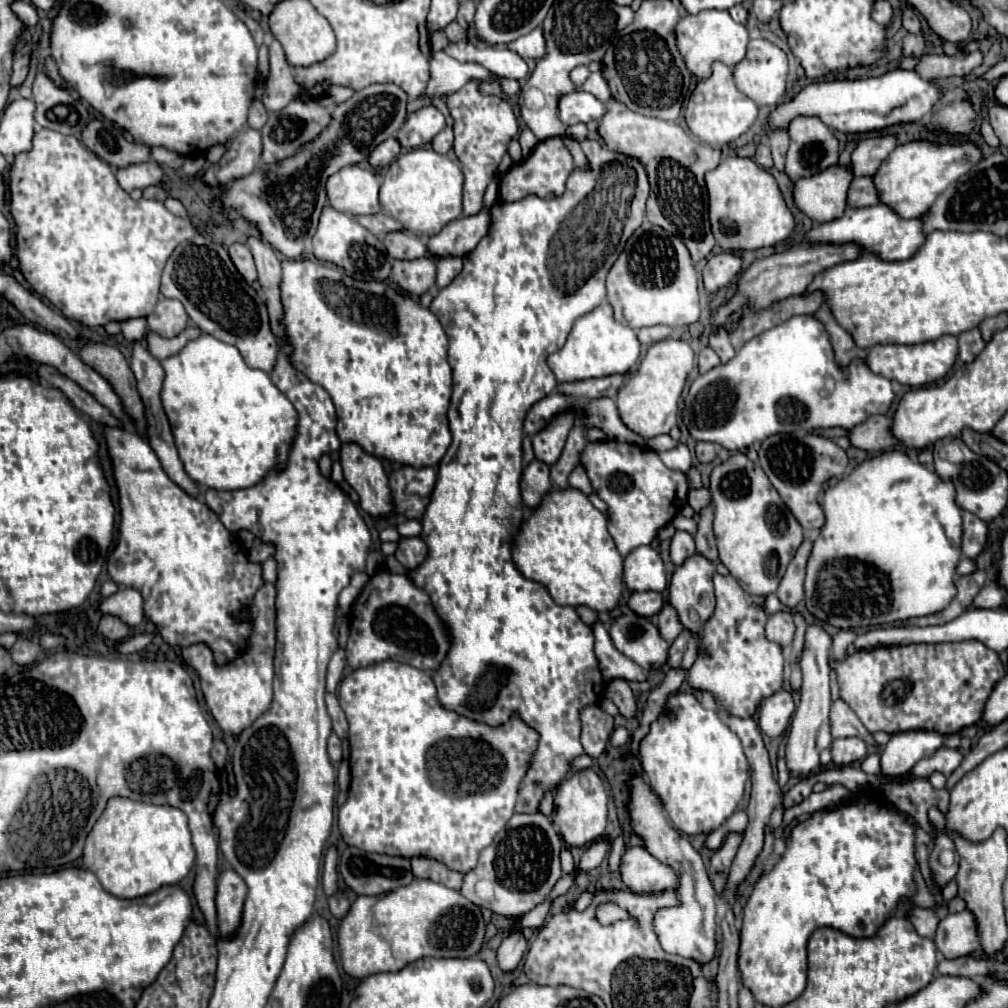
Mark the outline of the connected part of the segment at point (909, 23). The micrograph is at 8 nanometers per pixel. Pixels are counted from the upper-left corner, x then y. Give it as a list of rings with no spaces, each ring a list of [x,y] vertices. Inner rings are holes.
[[[904,8],[904,20],[902,20],[904,28],[910,32],[910,34],[922,34],[922,26],[920,26],[920,20],[918,16],[910,10],[910,8]]]

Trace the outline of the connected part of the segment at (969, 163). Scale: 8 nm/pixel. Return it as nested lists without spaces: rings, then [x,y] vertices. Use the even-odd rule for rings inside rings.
[[[928,140],[910,142],[894,148],[872,178],[880,202],[890,206],[900,218],[910,220],[924,214],[934,204],[938,194],[942,194],[942,190],[946,190],[950,182],[966,174],[966,170],[976,166],[980,158],[982,158],[980,148],[970,142],[960,144],[934,144]]]

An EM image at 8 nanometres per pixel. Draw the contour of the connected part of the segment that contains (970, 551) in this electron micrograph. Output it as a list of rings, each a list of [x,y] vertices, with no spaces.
[[[962,512],[962,554],[966,558],[976,558],[986,544],[988,526],[978,516]]]

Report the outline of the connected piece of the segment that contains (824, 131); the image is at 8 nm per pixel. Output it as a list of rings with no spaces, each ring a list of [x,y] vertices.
[[[798,116],[790,122],[788,134],[790,134],[790,148],[788,148],[788,158],[786,158],[786,174],[792,180],[818,174],[838,162],[838,140],[820,118]]]

